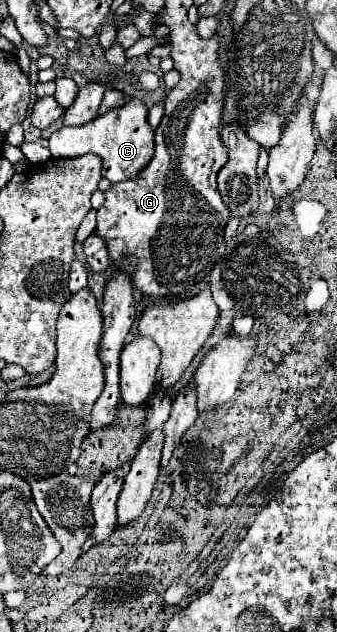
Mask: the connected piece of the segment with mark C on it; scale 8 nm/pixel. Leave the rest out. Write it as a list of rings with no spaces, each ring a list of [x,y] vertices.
[[[129,98],[125,106],[111,110],[99,116],[97,120],[87,122],[85,126],[61,127],[49,138],[49,150],[53,158],[75,158],[75,156],[83,156],[91,152],[101,158],[103,162],[101,174],[111,184],[131,180],[151,162],[153,150],[155,150],[153,130],[147,122],[147,112],[149,108],[141,100]]]

